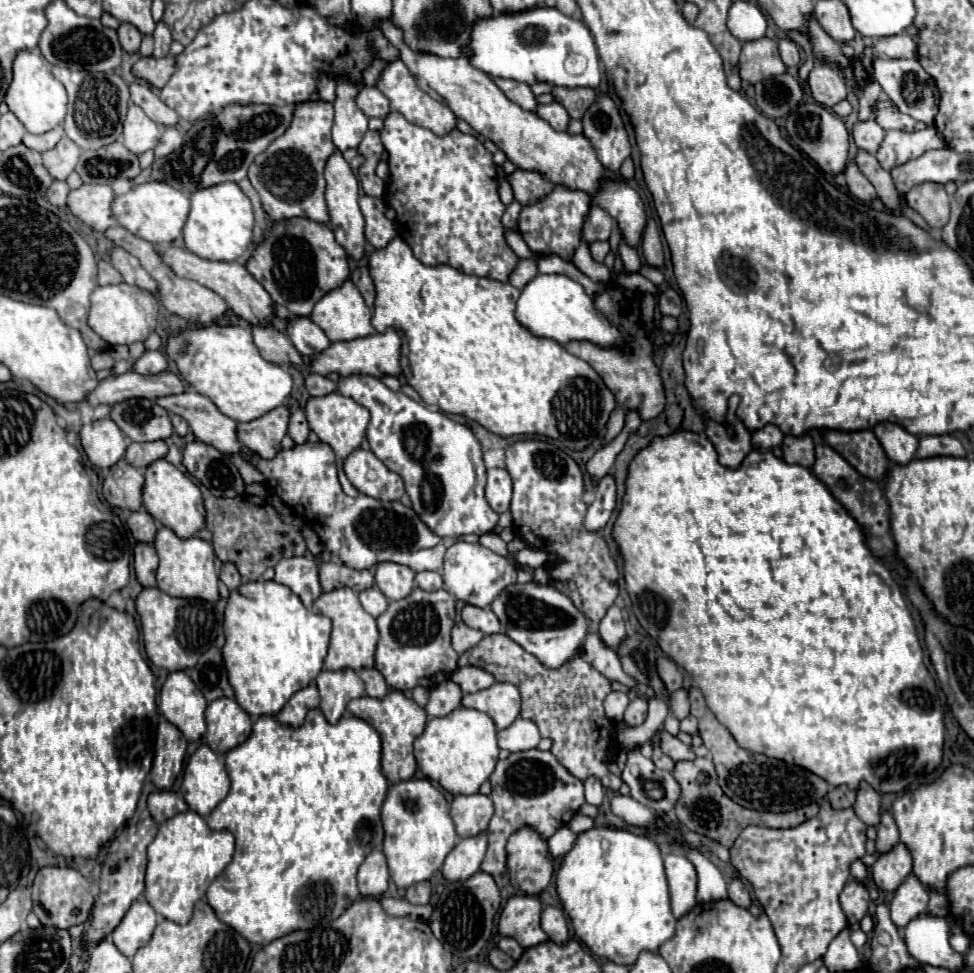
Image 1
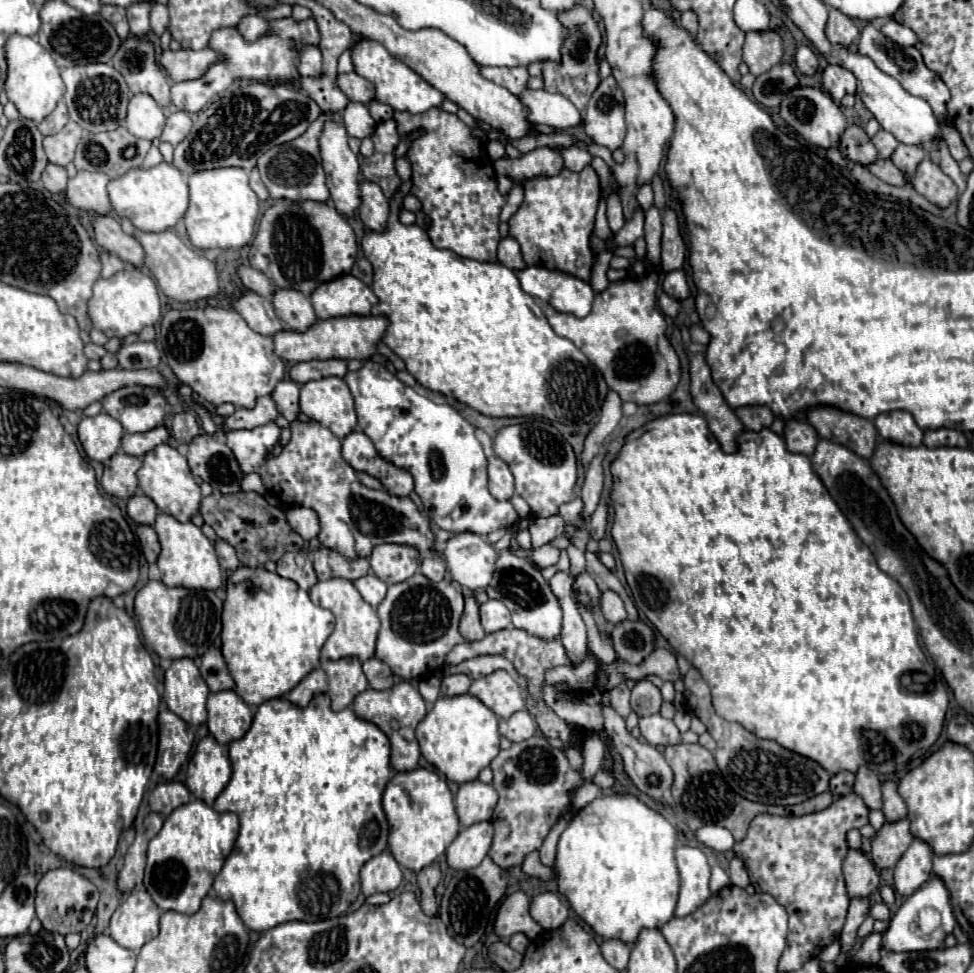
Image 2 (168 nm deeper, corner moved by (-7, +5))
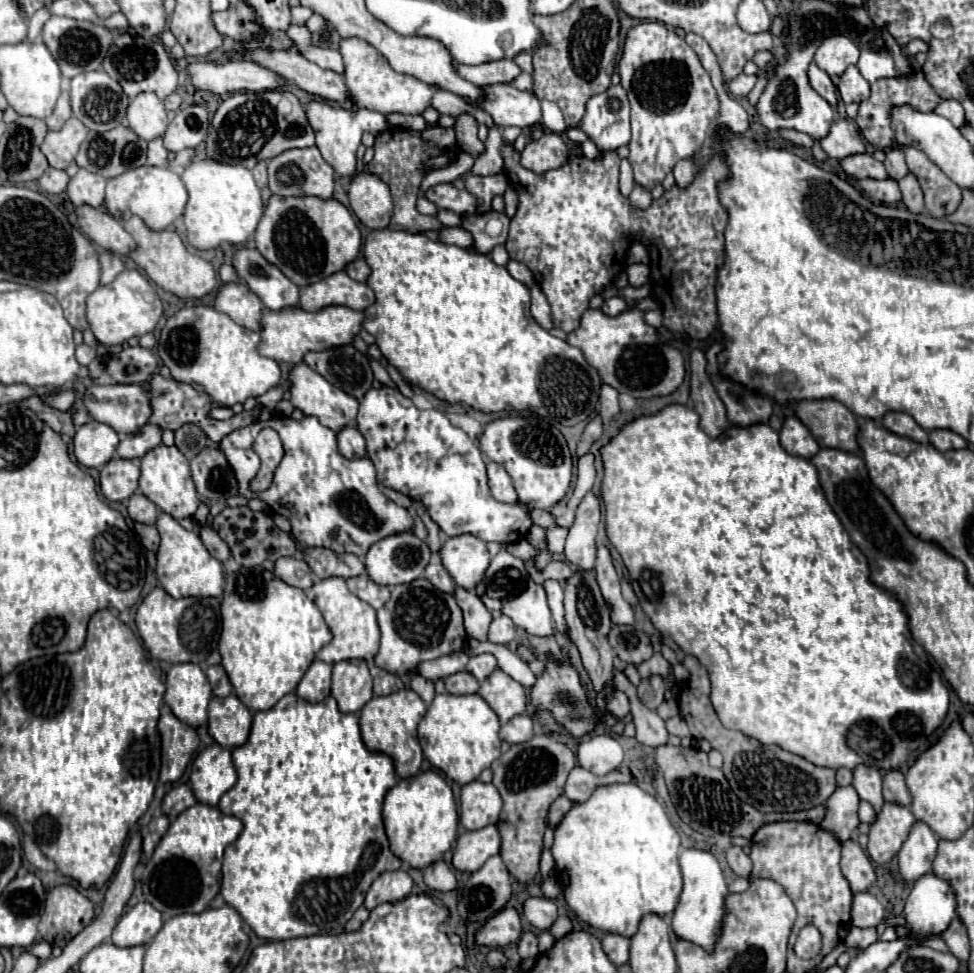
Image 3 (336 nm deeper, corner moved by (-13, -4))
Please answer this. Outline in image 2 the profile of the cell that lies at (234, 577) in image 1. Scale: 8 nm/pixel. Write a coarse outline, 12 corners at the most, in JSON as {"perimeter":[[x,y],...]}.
{"perimeter":[[217,541],[219,563],[227,571],[235,571],[241,563],[235,549],[227,541]]}

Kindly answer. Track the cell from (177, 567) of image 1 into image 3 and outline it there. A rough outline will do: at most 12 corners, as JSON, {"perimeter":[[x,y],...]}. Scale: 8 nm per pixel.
{"perimeter":[[159,514],[155,572],[173,598],[221,596],[199,534]]}

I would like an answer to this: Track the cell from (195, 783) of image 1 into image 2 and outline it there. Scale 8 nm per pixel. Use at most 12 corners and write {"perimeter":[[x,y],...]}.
{"perimeter":[[203,737],[187,789],[207,805],[231,781],[229,749]]}

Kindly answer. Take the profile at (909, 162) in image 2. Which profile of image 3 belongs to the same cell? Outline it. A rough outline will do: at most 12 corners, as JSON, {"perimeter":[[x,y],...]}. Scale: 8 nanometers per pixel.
{"perimeter":[[913,174],[899,180],[909,212],[925,210],[921,186]]}

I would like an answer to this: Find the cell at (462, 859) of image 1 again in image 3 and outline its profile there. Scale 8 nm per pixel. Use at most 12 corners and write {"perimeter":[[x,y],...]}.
{"perimeter":[[497,826],[463,832],[453,850],[453,866],[479,870],[499,854]]}

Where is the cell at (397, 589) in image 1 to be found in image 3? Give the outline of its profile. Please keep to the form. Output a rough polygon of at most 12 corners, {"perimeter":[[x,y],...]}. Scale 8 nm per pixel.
{"perimeter":[[413,532],[391,534],[365,554],[383,586],[423,576],[429,546]]}

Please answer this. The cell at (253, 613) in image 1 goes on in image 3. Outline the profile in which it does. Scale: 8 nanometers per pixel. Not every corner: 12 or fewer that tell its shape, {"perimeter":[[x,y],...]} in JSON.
{"perimeter":[[225,562],[221,664],[253,712],[331,640],[315,602]]}

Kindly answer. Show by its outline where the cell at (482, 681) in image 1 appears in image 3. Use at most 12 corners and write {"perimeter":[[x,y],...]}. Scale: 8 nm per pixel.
{"perimeter":[[493,654],[469,658],[467,672],[483,682],[497,668]]}

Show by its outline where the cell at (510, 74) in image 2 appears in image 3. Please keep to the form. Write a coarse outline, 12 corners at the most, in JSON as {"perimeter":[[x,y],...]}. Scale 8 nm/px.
{"perimeter":[[513,60],[467,66],[453,62],[475,86],[509,84],[521,68]]}

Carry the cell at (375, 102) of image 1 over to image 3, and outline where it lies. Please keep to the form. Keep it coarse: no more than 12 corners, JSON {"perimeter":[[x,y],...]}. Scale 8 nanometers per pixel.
{"perimeter":[[245,50],[269,68],[325,100],[349,98],[343,76],[297,50]]}

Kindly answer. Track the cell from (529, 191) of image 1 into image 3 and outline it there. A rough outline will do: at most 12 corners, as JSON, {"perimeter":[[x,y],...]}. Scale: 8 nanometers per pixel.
{"perimeter":[[545,132],[521,152],[521,164],[537,174],[559,168],[569,148]]}

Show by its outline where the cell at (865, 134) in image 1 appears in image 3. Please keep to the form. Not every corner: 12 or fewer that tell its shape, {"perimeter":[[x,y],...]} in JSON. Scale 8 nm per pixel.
{"perimeter":[[887,150],[885,170],[891,180],[909,174],[901,150]]}

